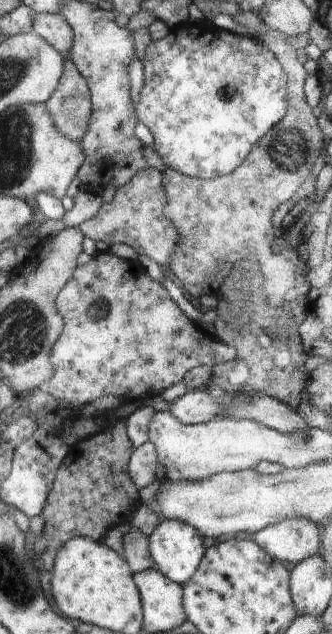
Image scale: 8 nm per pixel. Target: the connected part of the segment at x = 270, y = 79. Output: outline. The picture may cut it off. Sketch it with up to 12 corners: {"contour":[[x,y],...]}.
{"contour":[[186,21],[137,117],[183,175],[236,170],[289,110],[273,51]]}

